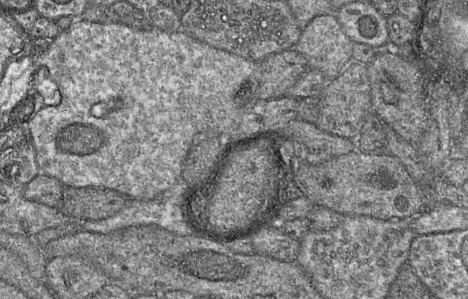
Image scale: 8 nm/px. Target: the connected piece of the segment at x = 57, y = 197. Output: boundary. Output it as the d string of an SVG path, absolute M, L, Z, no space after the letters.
M39 172L24 186L24 197L50 207L61 207L64 185L56 178Z

